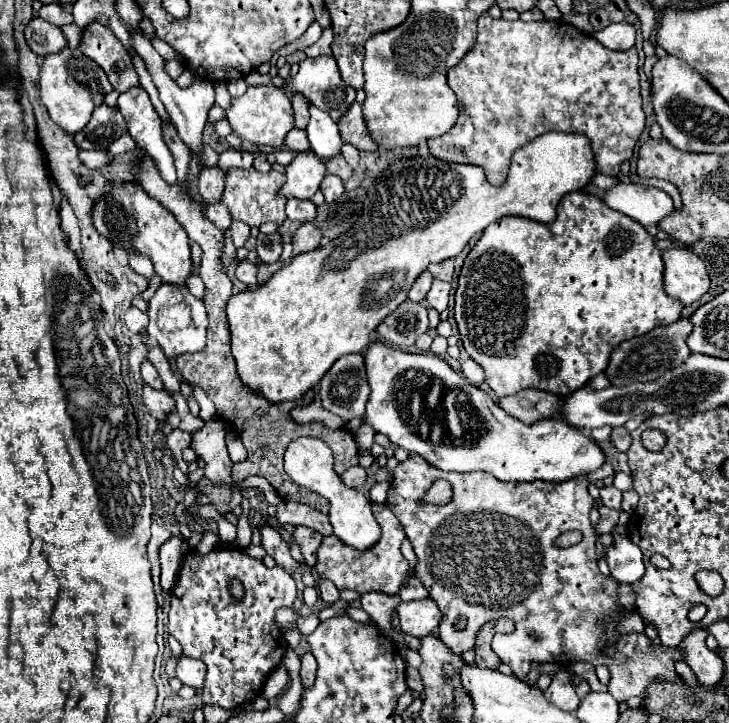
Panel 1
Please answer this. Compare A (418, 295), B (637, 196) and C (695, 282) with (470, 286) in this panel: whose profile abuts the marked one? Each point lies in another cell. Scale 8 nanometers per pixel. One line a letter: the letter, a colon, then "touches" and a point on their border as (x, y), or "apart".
A: apart
B: touches (623, 213)
C: touches (663, 283)

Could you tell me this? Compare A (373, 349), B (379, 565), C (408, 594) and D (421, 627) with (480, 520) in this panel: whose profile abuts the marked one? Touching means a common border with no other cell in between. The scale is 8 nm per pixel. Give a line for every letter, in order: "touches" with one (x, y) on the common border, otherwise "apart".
A: touches (492, 474)
B: touches (397, 519)
C: touches (422, 583)
D: touches (438, 607)

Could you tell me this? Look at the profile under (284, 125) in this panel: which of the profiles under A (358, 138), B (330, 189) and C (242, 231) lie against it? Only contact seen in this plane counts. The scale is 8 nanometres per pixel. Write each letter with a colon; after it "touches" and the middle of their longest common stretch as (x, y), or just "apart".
A: apart
B: apart
C: apart

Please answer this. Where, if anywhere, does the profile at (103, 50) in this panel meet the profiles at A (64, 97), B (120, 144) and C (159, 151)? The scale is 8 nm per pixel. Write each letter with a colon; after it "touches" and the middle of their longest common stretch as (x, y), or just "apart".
A: touches (97, 65)
B: apart
C: touches (130, 88)

